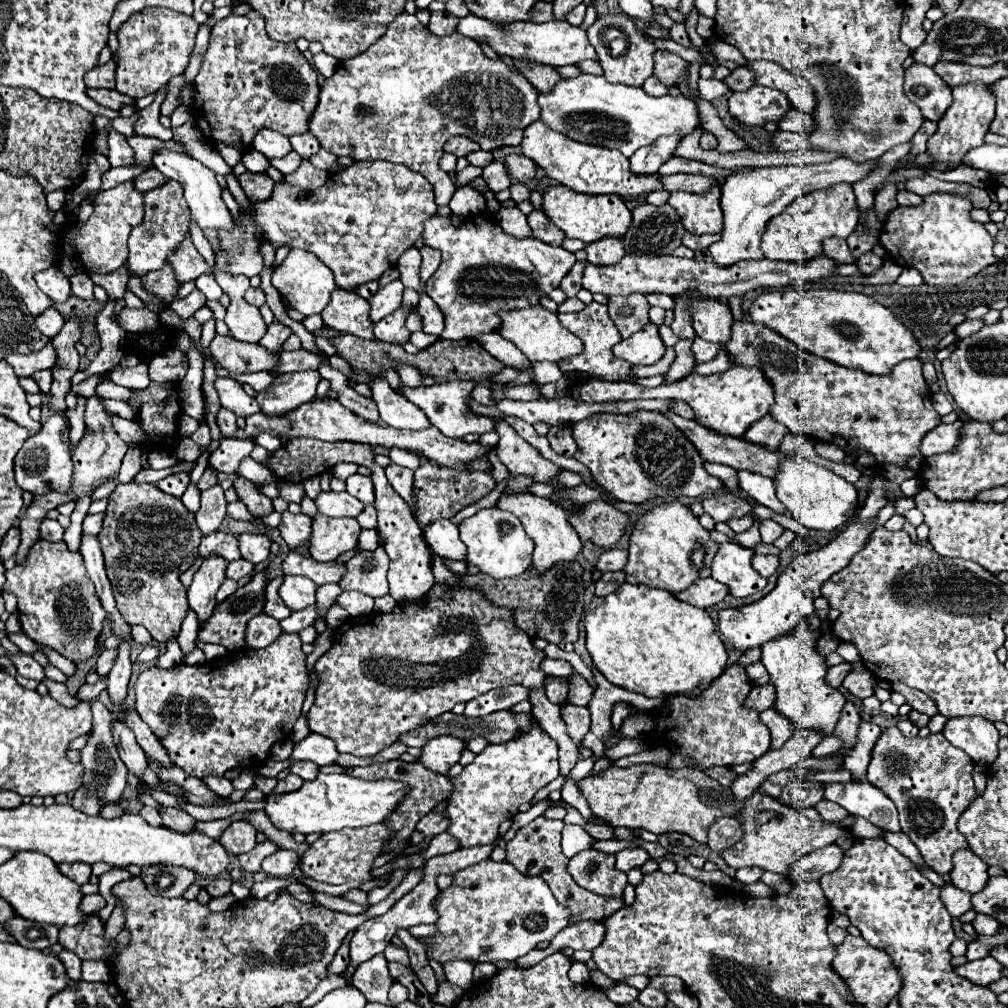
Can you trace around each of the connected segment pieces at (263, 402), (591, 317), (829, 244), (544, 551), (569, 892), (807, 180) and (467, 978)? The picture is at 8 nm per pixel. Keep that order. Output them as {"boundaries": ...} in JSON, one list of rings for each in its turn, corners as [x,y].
{"boundaries":[[[[315,369],[279,375],[265,391],[257,393],[261,411],[265,415],[281,415],[297,409],[297,405],[313,401],[319,381],[321,375]]],[[[591,303],[587,305],[583,311],[579,313],[567,313],[567,315],[557,315],[561,325],[565,329],[569,329],[573,335],[577,335],[583,341],[583,353],[579,353],[577,357],[559,361],[559,369],[563,373],[571,373],[571,371],[581,371],[581,373],[589,373],[595,379],[603,379],[603,381],[629,381],[631,379],[631,365],[627,365],[627,361],[621,361],[613,355],[613,345],[621,341],[621,335],[617,333],[613,321],[607,315],[607,307],[601,303]]],[[[831,237],[823,243],[823,251],[829,259],[833,259],[835,263],[855,263],[857,259],[851,255],[845,239],[837,239],[837,237]]],[[[509,493],[509,495],[499,497],[497,507],[517,515],[519,521],[523,523],[527,535],[535,541],[535,553],[533,553],[535,571],[543,573],[557,561],[575,561],[583,543],[581,543],[577,531],[569,525],[567,513],[561,509],[561,505],[551,501],[549,497],[537,497],[533,493]]],[[[537,817],[529,825],[521,827],[517,831],[517,835],[507,843],[507,859],[521,873],[531,875],[531,877],[541,877],[549,885],[549,889],[555,895],[555,899],[571,909],[573,923],[589,921],[589,919],[591,921],[605,921],[607,917],[611,917],[615,911],[619,911],[623,907],[623,899],[605,899],[605,897],[599,897],[595,893],[587,893],[585,889],[581,889],[573,881],[573,877],[569,877],[569,873],[567,873],[567,859],[561,853],[561,831],[563,831],[563,825],[565,823],[557,821],[557,819]]],[[[847,157],[835,159],[831,163],[821,163],[821,165],[791,165],[783,169],[755,169],[751,173],[737,173],[721,181],[721,209],[723,209],[723,231],[721,231],[721,241],[713,243],[709,247],[711,259],[715,265],[729,267],[739,261],[749,261],[749,259],[763,259],[765,255],[761,253],[761,235],[765,233],[765,225],[779,215],[793,199],[825,189],[837,183],[849,183],[861,181],[873,165],[879,165],[877,159],[867,161],[867,163],[857,163]]],[[[449,961],[449,963],[443,965],[447,979],[449,979],[451,983],[463,987],[463,989],[469,989],[469,987],[471,987],[473,967],[475,967],[473,961]]]]}

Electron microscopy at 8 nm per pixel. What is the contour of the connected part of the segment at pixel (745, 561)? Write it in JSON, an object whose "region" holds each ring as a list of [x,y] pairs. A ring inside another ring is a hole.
{"region":[[[733,541],[721,543],[711,565],[711,577],[729,587],[729,595],[749,597],[767,585],[767,579],[751,567],[753,549],[745,549]]]}

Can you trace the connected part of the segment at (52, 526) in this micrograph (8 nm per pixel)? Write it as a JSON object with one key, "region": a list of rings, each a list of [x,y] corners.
{"region":[[[45,518],[41,523],[41,537],[47,541],[61,541],[63,539],[63,527],[56,519]]]}

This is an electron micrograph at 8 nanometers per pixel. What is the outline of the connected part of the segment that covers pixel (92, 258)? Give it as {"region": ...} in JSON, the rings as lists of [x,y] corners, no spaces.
{"region":[[[133,179],[97,195],[95,211],[75,237],[75,255],[95,273],[113,273],[127,261],[127,239],[133,227],[143,221],[143,193],[135,189]]]}

